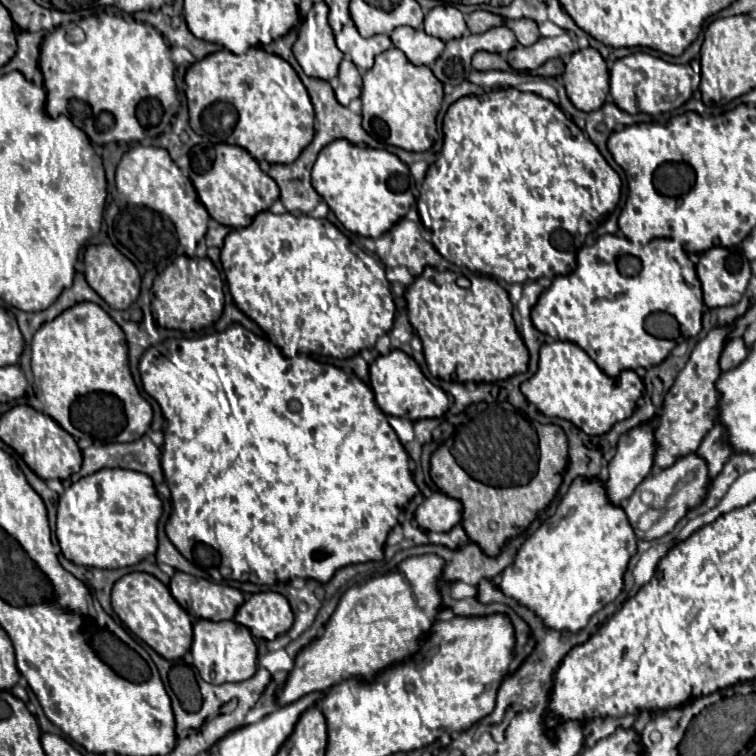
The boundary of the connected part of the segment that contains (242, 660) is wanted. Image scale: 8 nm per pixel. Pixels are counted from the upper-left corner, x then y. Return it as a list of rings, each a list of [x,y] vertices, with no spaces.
[[[198,620],[194,624],[194,640],[190,652],[194,656],[194,668],[200,672],[202,680],[210,684],[248,680],[256,672],[256,644],[248,628],[236,624],[234,620],[226,622]]]

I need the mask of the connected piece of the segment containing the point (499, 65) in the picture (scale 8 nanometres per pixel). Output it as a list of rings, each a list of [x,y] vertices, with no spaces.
[[[476,52],[476,56],[472,58],[472,68],[474,70],[506,70],[506,72],[512,72],[508,62],[500,54],[492,54],[492,52]]]

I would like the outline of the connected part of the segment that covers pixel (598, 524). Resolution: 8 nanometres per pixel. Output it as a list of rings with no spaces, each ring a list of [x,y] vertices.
[[[578,476],[558,510],[526,538],[512,566],[502,572],[500,590],[532,608],[546,626],[578,632],[588,618],[624,588],[624,572],[636,554],[638,538],[622,506],[610,502],[600,478]]]

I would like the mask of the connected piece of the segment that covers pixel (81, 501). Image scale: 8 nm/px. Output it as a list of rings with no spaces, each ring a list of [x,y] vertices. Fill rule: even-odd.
[[[104,468],[74,482],[58,500],[56,538],[62,554],[82,566],[124,568],[156,552],[156,524],[162,502],[148,476],[124,468]]]

